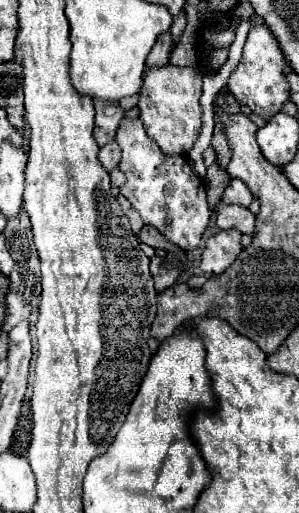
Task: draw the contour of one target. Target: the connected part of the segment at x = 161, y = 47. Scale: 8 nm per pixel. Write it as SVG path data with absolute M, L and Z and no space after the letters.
M170 32L160 34L158 40L156 40L156 44L154 44L154 48L150 50L150 56L146 60L146 66L166 66L168 60L170 60L172 48L174 48L174 42L172 42Z

